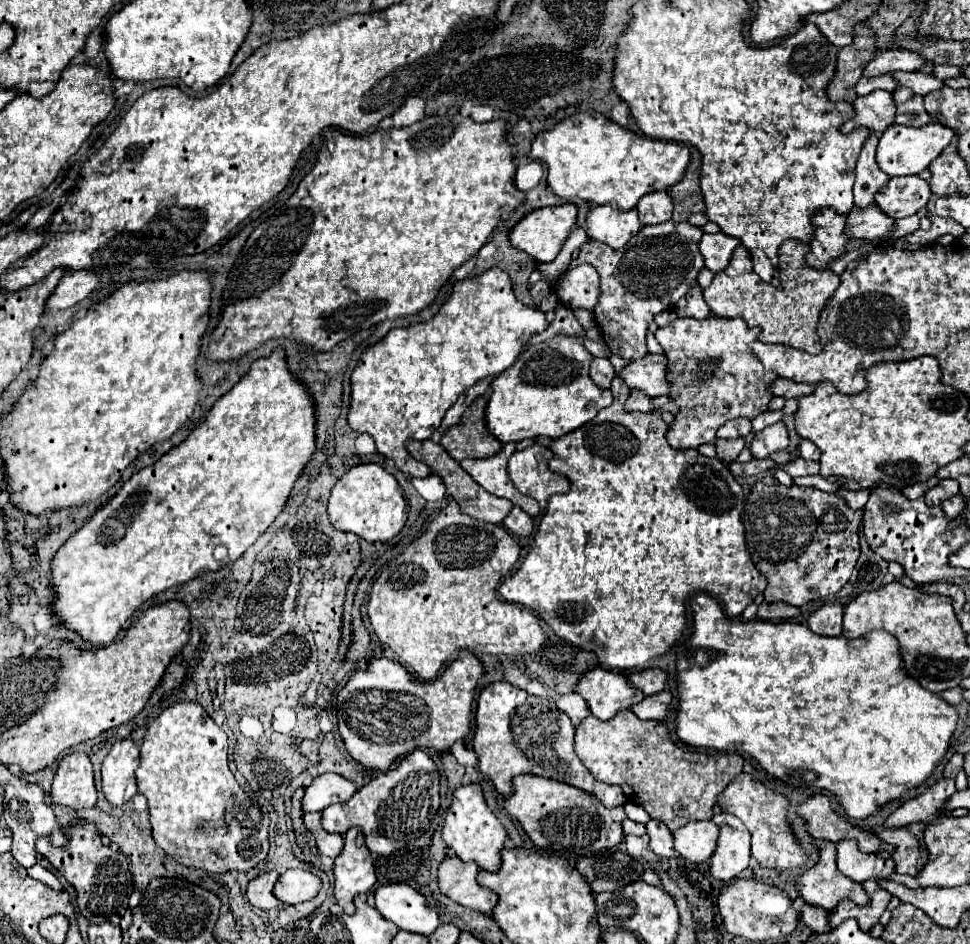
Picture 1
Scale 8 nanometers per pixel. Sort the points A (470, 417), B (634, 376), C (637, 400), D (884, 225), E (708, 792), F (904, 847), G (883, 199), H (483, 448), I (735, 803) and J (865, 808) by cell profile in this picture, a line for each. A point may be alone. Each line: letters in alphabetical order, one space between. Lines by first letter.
A H
B
C
D
E
F
G
I
J

